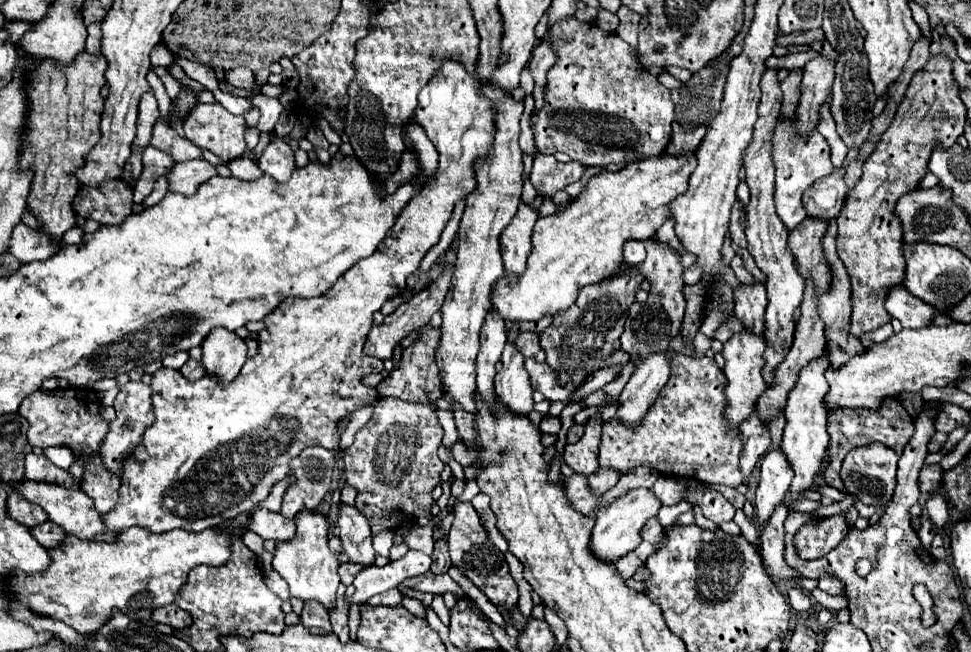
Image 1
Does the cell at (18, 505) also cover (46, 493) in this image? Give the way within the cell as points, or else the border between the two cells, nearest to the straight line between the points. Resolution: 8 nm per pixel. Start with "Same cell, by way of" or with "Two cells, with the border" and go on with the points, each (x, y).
Two cells, with the border (13, 490), (25, 495), (31, 502), (39, 504), (47, 512), (48, 519)

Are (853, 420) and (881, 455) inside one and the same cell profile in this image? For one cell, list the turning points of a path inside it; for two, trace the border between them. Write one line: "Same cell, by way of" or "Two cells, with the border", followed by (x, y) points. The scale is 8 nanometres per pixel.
Two cells, with the border (844, 491), (840, 469), (845, 456), (851, 450), (871, 442), (882, 442), (887, 446), (891, 446), (899, 455)

